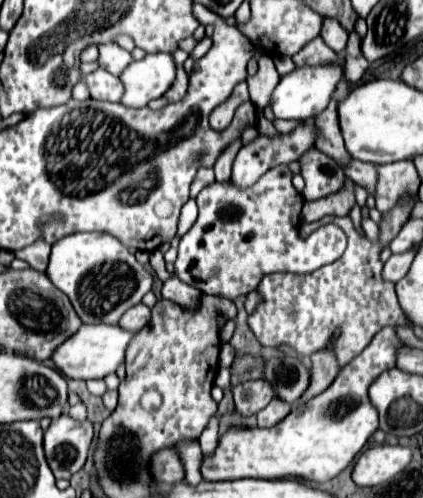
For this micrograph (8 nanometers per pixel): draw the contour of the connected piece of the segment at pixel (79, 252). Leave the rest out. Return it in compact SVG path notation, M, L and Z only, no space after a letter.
M76 232L52 244L46 276L70 298L84 324L118 324L120 316L152 288L152 274L138 264L120 240L102 232Z

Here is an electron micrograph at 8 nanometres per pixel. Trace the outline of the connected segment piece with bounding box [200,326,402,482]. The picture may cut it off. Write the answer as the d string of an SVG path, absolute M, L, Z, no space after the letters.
M388 326L372 338L362 354L338 372L336 380L324 392L304 406L292 408L290 414L272 428L228 428L218 438L216 450L202 458L202 478L208 482L236 478L302 478L310 482L328 482L338 476L364 448L374 430L378 430L378 412L368 398L368 386L378 374L394 368L398 346L402 346L402 342L396 338L394 328Z

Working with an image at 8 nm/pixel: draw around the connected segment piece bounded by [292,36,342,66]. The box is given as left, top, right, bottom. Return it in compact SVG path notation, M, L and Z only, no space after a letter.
M318 36L316 40L308 42L300 52L296 52L292 56L294 64L296 66L314 66L314 64L324 64L324 62L336 62L336 60L342 60L340 54L332 52L332 48L328 48L324 44L324 40Z

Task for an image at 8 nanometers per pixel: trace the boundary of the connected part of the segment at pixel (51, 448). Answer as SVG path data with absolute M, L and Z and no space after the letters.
M66 412L52 420L44 432L44 454L52 470L66 468L78 472L92 444L92 424L88 420L72 420Z

